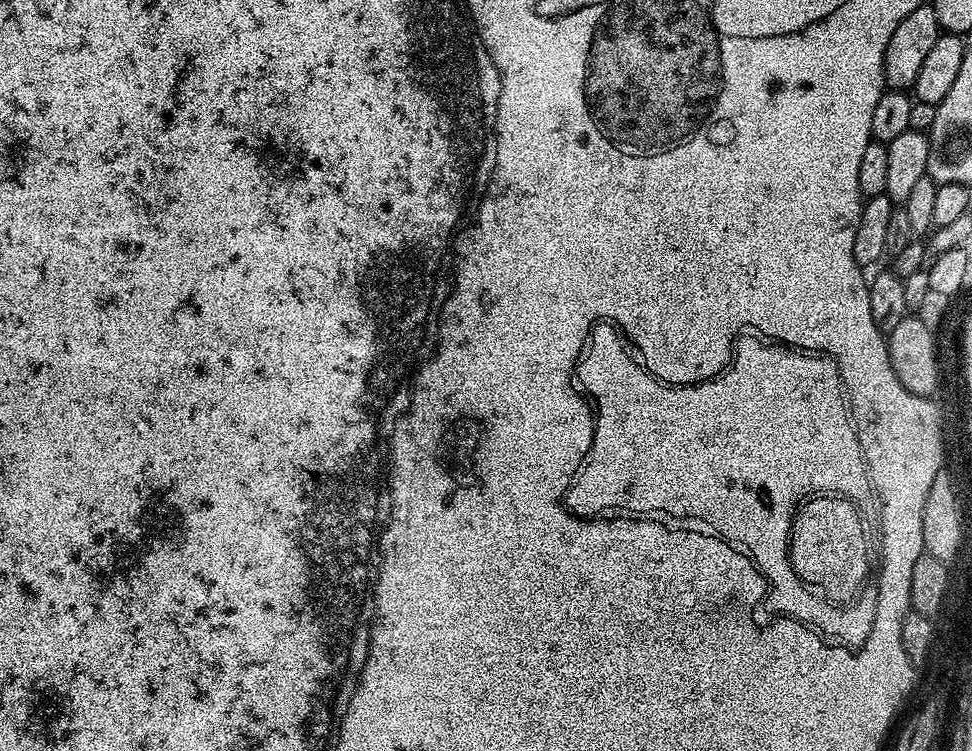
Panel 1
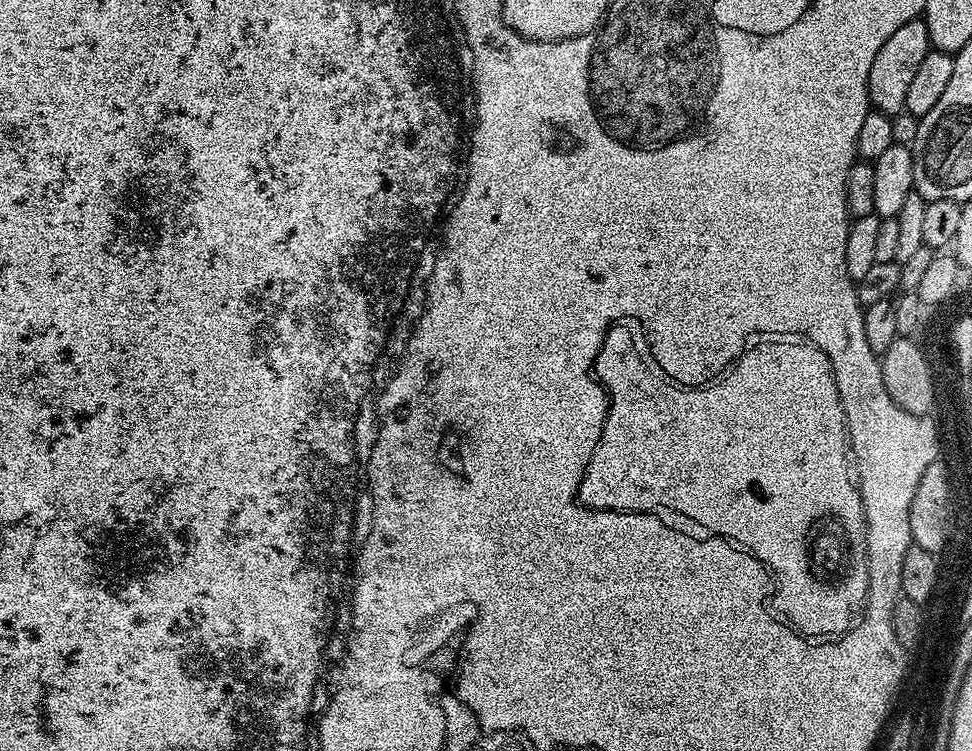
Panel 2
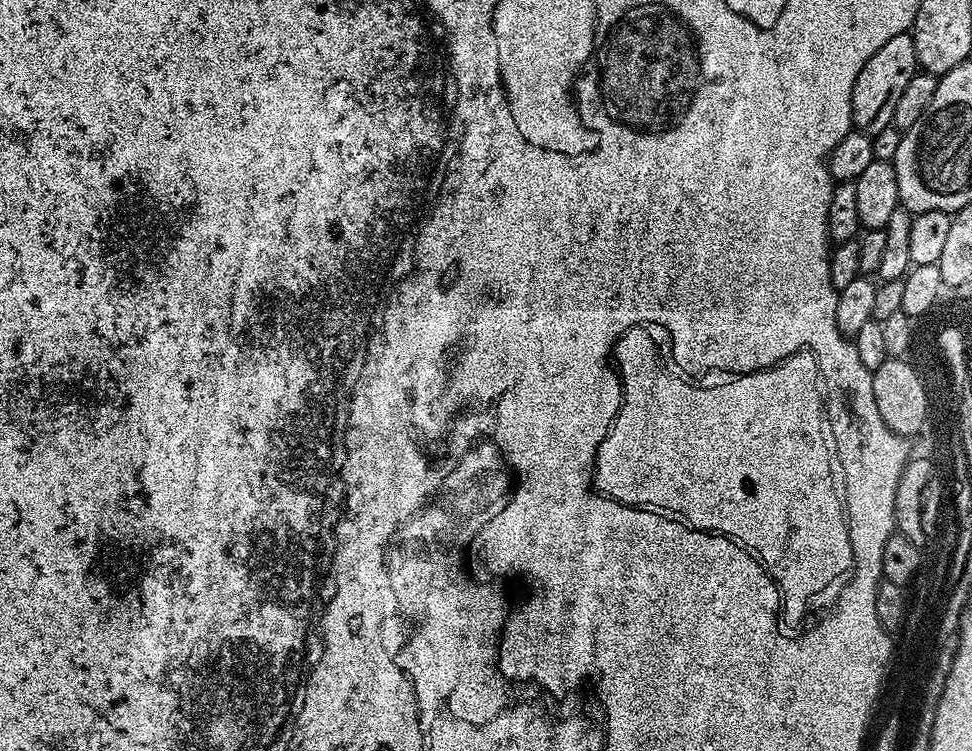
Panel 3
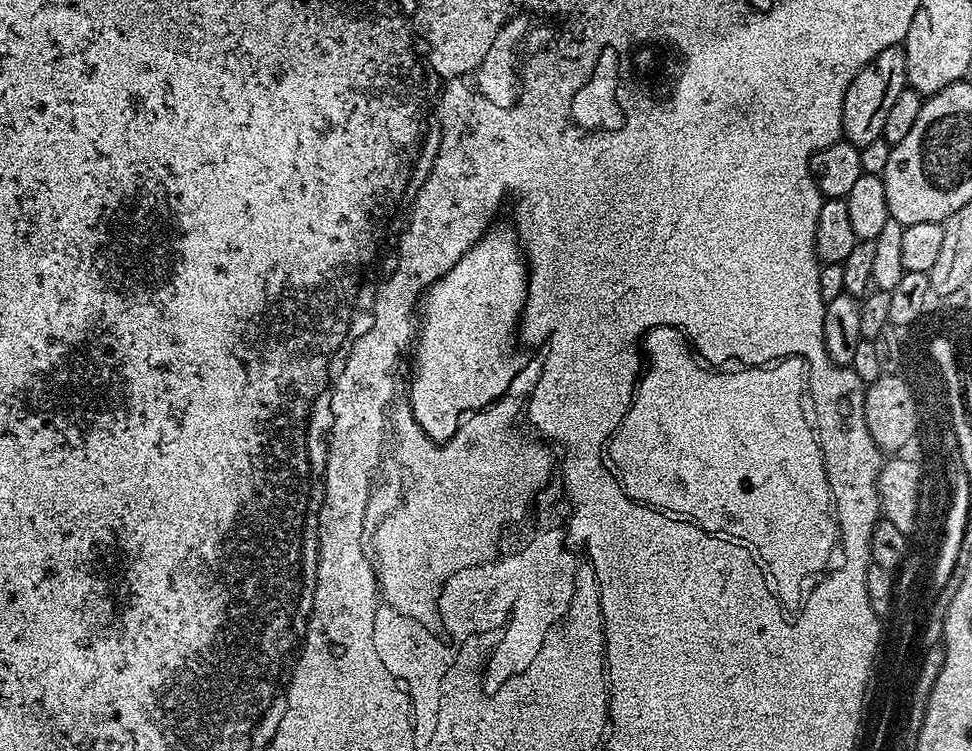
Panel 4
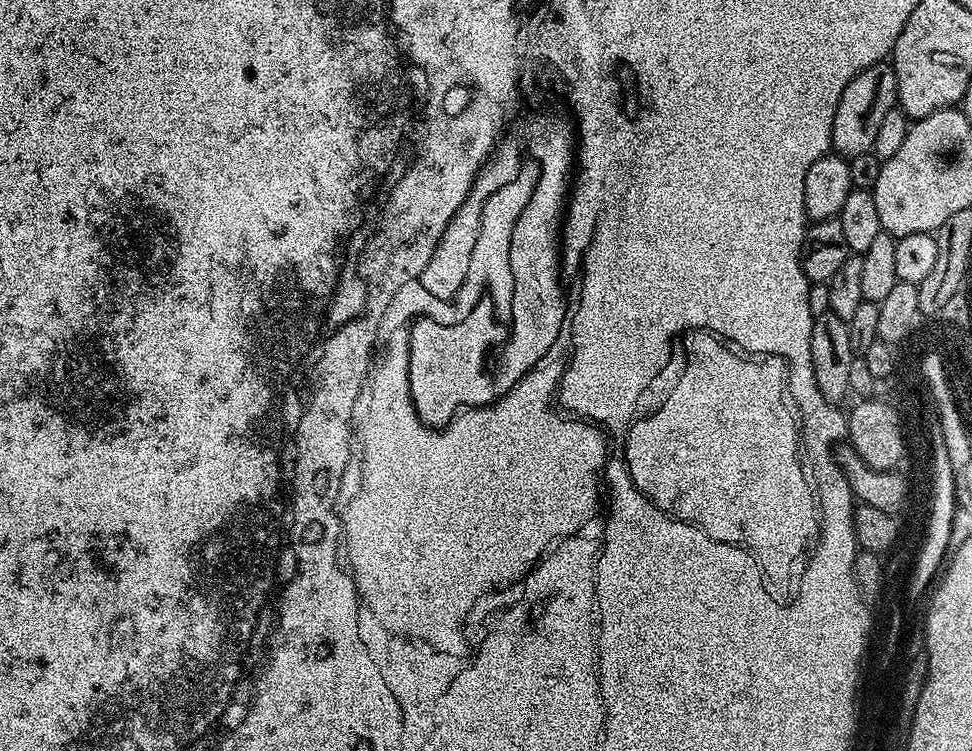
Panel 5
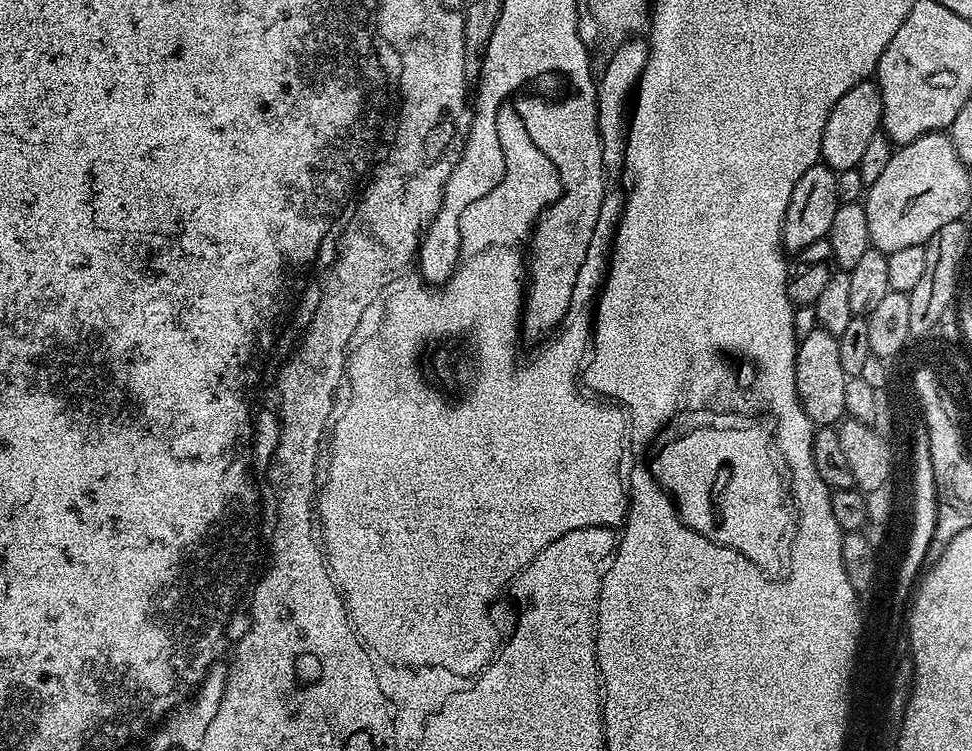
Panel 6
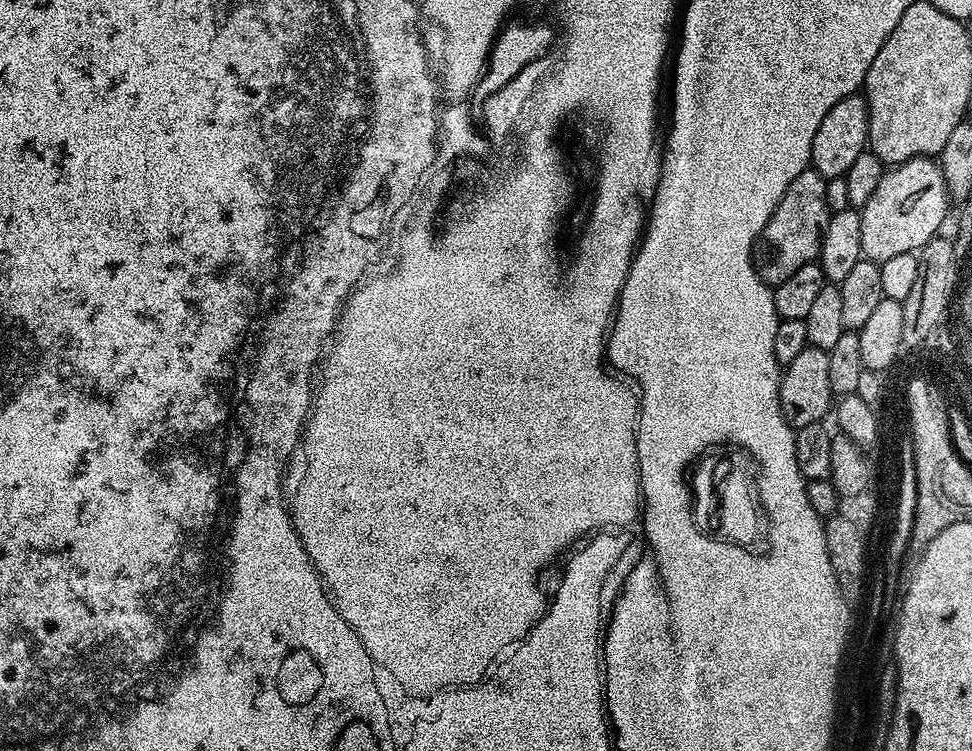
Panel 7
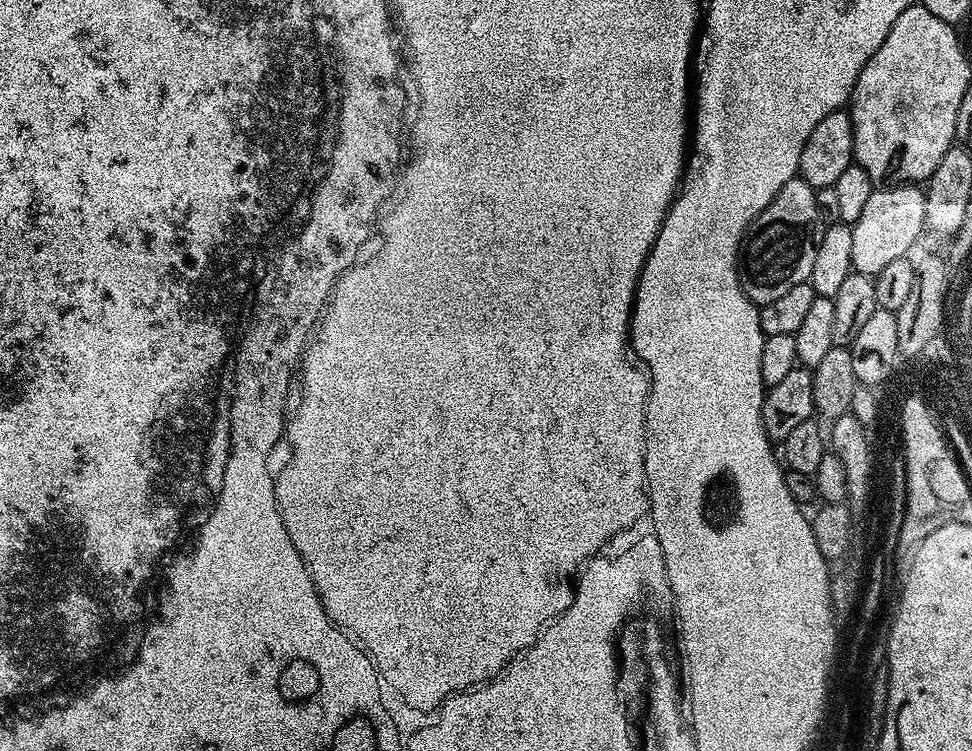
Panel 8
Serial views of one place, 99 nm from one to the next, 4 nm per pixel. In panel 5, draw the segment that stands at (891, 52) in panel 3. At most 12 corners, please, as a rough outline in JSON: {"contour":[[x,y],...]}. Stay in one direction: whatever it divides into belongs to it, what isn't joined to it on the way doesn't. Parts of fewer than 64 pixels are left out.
{"contour":[[891,63],[862,69],[836,103],[832,148],[871,152],[897,107]]}

